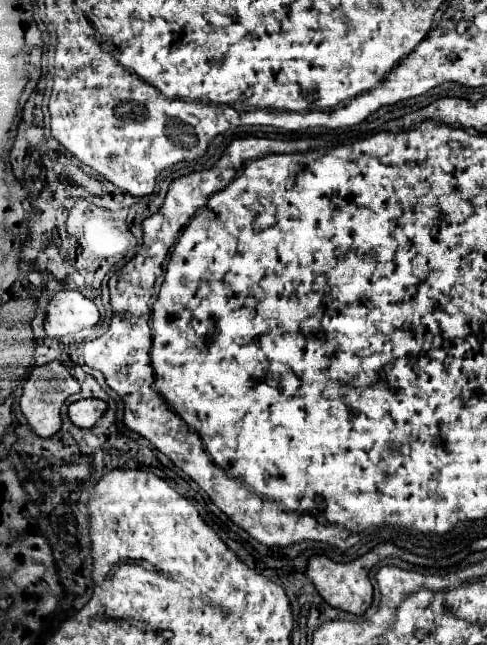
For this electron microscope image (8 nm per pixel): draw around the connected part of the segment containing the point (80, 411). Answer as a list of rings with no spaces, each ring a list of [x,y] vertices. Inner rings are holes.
[[[97,398],[79,400],[69,406],[69,418],[79,428],[91,428],[103,416],[105,408],[107,408],[107,404]]]

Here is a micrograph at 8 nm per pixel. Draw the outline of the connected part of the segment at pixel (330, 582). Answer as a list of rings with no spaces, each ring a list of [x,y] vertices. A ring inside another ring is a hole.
[[[379,544],[371,552],[367,552],[365,556],[361,556],[361,558],[357,558],[353,562],[347,562],[347,564],[333,562],[327,556],[315,556],[315,558],[309,560],[307,576],[315,584],[317,592],[323,596],[323,600],[327,604],[331,604],[333,608],[339,608],[343,612],[349,612],[349,614],[355,614],[355,616],[363,616],[369,610],[371,602],[373,602],[373,586],[369,584],[369,570],[377,562],[381,562],[385,558],[403,558],[403,550],[393,546],[393,544]]]

